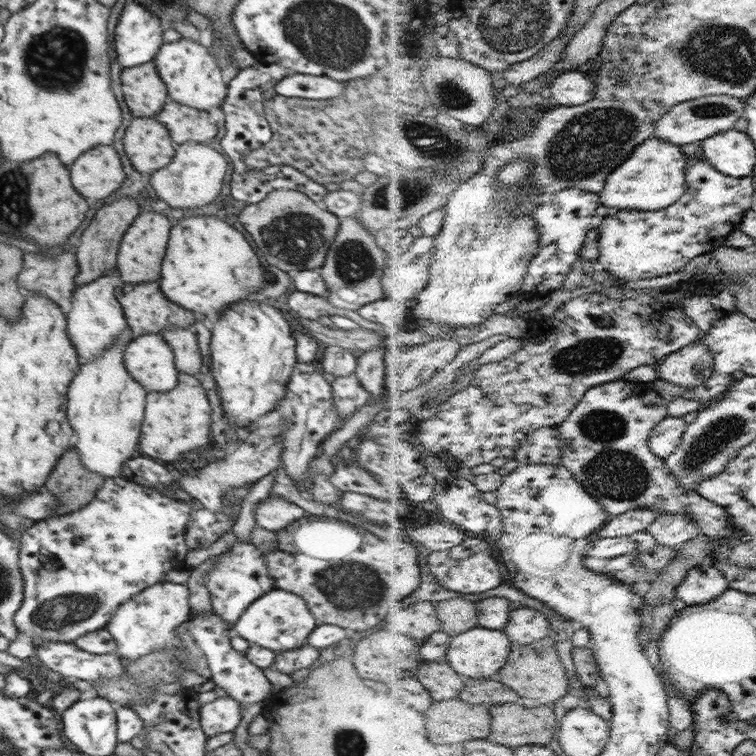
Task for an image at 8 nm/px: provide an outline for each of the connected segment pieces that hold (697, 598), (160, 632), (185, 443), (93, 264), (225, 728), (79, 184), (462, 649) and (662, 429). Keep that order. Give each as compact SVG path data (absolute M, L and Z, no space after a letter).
M713 563L695 566L678 587L678 598L689 606L714 602L731 588L727 574Z
M163 581L142 590L128 602L122 602L105 626L116 641L118 655L123 660L132 661L155 651L157 645L172 650L182 647L174 629L191 616L189 596L190 590L186 584Z
M178 373L177 386L168 392L150 392L146 395L145 413L140 429L141 452L152 458L170 460L182 458L184 452L196 454L210 443L212 407L201 382L185 373Z
M130 198L114 200L109 204L104 204L96 211L96 215L80 236L80 246L75 254L79 267L78 275L75 277L75 288L87 286L117 268L117 253L120 243L139 212L138 202L130 200Z
M230 696L217 697L200 707L199 726L207 738L221 733L233 733L240 722L242 707L240 702Z
M96 146L80 154L69 167L76 190L92 204L108 198L126 180L122 162L114 146Z
M478 626L452 637L447 661L466 678L490 678L508 664L513 645L506 630Z
M668 416L651 434L651 447L662 458L670 458L684 440L688 423L683 417Z

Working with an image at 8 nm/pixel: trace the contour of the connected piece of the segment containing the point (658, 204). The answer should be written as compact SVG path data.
M652 137L636 154L608 178L607 188L601 193L603 204L614 210L642 209L655 211L675 205L688 192L688 154L682 145L660 137Z

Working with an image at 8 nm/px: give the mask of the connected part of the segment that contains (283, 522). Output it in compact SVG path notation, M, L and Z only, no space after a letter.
M269 494L254 507L254 519L257 527L278 531L308 514L300 506L280 497Z

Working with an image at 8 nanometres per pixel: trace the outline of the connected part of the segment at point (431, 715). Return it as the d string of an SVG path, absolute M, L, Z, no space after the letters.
M461 697L435 701L427 715L429 736L440 746L456 746L493 734L490 706L469 703Z

